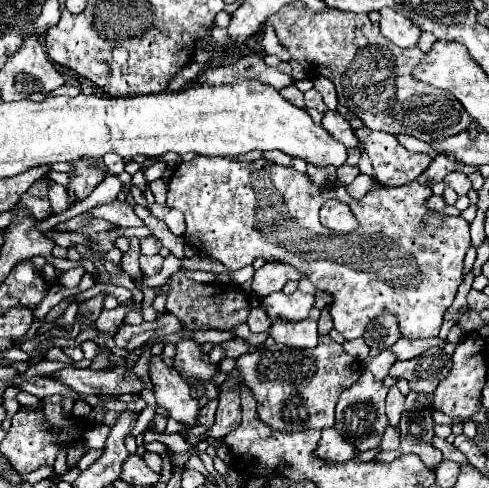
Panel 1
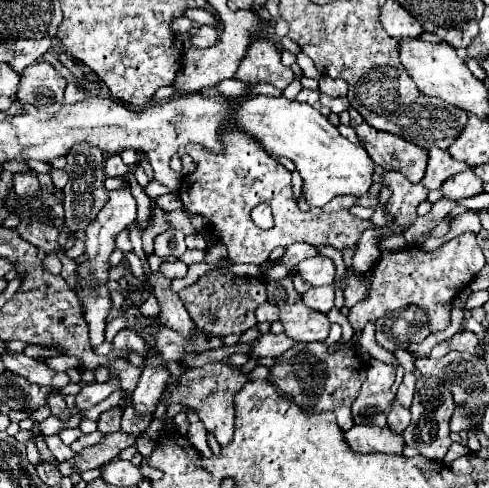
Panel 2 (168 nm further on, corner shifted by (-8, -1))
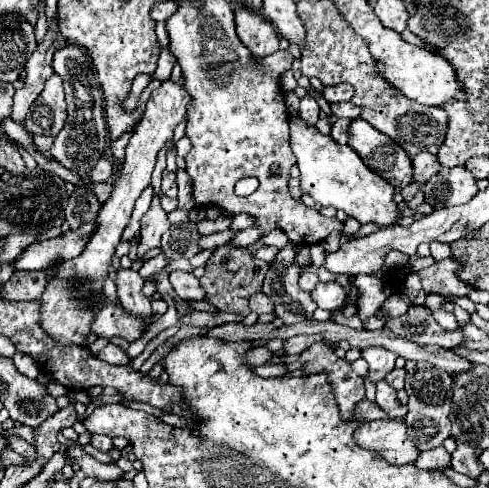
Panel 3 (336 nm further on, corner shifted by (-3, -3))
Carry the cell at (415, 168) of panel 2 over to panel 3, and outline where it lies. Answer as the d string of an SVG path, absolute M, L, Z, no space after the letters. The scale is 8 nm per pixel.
M355 119L349 125L349 147L363 159L363 163L389 181L393 187L403 189L413 181L413 167L409 155L391 141L387 135L371 127L363 119Z

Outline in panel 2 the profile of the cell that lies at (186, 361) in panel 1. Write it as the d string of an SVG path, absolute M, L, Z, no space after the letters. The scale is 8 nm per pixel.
M162 273L148 275L148 281L154 285L154 295L160 305L160 321L164 321L166 327L176 329L184 337L190 337L194 329L194 321L190 319L186 307L182 305L180 297L170 289L170 279L166 279Z

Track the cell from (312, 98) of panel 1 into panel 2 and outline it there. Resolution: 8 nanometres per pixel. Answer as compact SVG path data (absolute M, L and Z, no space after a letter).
M320 95L320 103L324 107L328 107L332 113L342 113L350 107L348 99L346 97L340 97L340 99L334 99L334 97L328 97L328 95Z

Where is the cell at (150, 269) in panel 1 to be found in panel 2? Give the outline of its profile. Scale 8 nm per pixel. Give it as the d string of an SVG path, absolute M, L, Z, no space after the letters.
M164 261L164 263L160 265L160 271L164 271L164 273L166 273L164 277L168 277L168 279L186 277L188 265L186 265L186 263L182 263L182 261L174 261L174 263L170 263L170 261Z

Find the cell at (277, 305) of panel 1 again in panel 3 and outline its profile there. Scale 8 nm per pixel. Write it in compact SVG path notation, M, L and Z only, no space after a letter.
M329 281L329 283L317 283L317 287L311 291L311 297L319 305L319 309L333 311L343 305L343 301L347 299L347 291L337 281Z

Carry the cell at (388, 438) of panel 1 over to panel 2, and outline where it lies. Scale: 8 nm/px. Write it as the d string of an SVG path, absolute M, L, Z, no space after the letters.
M394 401L392 405L392 411L388 415L388 427L394 431L394 433L402 433L410 423L410 411L400 407L398 401Z

